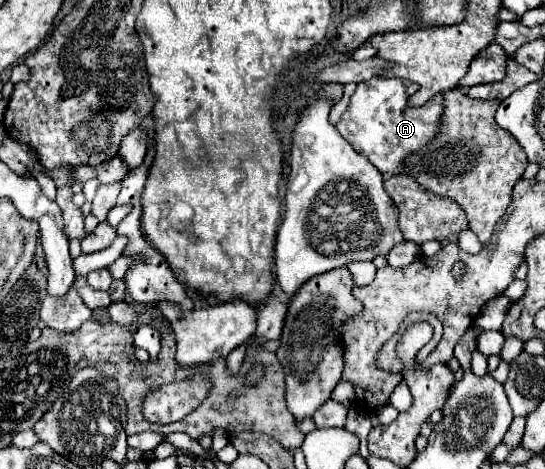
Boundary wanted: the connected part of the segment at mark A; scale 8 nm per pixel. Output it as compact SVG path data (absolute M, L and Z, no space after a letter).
M372 78L360 82L350 98L346 112L336 124L338 132L362 154L366 156L382 174L410 174L406 160L428 146L432 138L442 132L444 114L444 94L432 96L424 106L408 106L408 98L418 90L414 82L402 78Z

